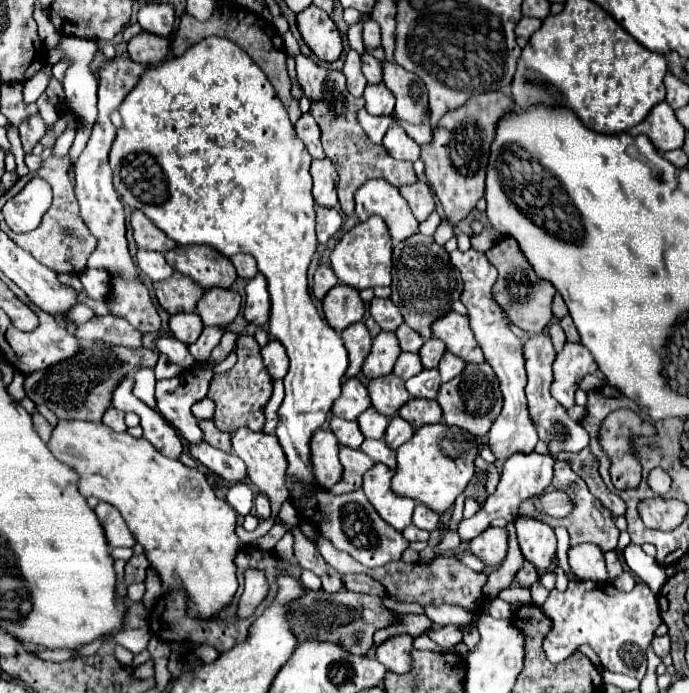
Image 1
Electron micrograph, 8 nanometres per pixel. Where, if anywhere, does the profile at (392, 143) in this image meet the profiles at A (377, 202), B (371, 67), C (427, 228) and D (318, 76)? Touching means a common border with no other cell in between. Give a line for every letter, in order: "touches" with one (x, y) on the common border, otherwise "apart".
A: apart
B: apart
C: apart
D: touches (392, 156)

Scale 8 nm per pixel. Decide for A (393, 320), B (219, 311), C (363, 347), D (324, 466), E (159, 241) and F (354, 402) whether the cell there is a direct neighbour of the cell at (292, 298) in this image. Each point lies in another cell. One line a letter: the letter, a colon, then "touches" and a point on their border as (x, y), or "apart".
A: apart
B: apart
C: touches (347, 354)
D: touches (310, 457)
E: touches (156, 225)
F: touches (339, 395)

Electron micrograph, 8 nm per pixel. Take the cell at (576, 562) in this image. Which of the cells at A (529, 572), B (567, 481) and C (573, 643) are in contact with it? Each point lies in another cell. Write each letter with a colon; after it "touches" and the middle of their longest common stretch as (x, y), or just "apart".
A: apart
B: touches (590, 542)
C: touches (591, 580)

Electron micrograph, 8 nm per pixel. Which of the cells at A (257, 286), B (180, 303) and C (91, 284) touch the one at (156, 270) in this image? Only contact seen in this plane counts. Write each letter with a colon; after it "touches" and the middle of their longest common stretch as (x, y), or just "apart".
A: apart
B: touches (165, 278)
C: apart

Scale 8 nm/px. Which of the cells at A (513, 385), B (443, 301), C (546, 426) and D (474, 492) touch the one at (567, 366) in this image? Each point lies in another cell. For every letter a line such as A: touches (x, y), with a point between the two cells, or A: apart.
A: apart
B: apart
C: touches (551, 385)
D: apart

